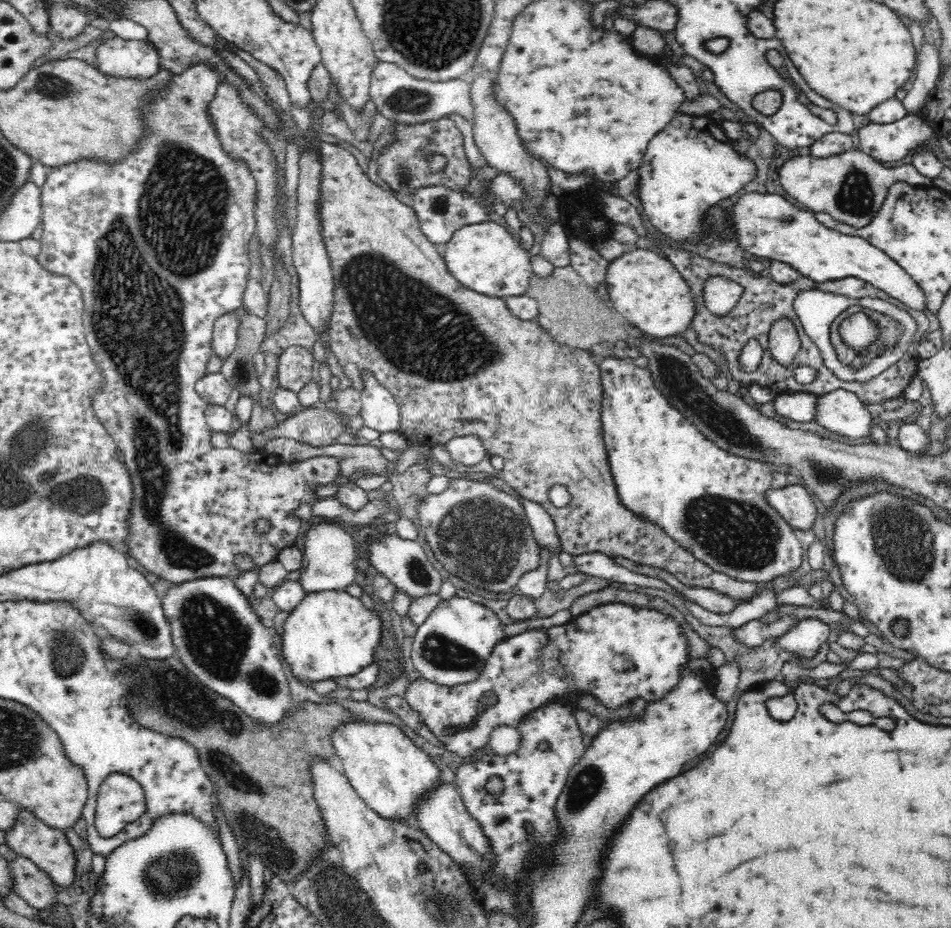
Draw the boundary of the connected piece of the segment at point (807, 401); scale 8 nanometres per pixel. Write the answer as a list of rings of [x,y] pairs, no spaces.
[[[783,392],[773,401],[779,419],[795,420],[798,425],[815,422],[818,395],[806,392]]]

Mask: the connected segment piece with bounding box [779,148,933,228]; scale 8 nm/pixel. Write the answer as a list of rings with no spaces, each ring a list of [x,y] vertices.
[[[854,148],[823,159],[812,155],[795,156],[790,158],[784,166],[780,168],[779,173],[779,182],[784,188],[783,193],[790,195],[790,197],[802,203],[808,210],[814,212],[814,214],[816,212],[828,212],[828,214],[832,215],[836,220],[845,222],[856,228],[863,228],[872,222],[872,219],[876,217],[878,210],[880,210],[880,204],[887,194],[886,189],[893,183],[905,181],[910,185],[933,186],[933,180],[920,174],[912,164],[895,168],[884,168],[874,157]]]

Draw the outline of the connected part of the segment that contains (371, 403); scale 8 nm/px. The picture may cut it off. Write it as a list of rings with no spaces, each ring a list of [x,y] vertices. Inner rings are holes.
[[[368,378],[361,390],[361,417],[364,426],[382,432],[400,430],[400,405],[393,394],[374,378]]]

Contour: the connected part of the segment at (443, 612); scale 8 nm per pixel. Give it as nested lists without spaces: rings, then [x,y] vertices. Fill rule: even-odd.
[[[459,593],[449,600],[441,600],[417,627],[411,660],[421,677],[440,687],[472,684],[484,676],[488,658],[505,638],[502,622],[490,608]]]

